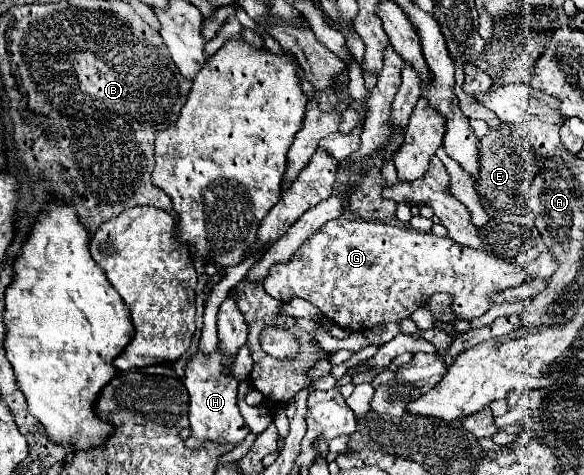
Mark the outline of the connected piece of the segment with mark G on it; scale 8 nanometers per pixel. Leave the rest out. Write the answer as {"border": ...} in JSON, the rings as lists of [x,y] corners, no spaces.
{"border":[[[333,219],[327,221],[285,265],[275,265],[263,283],[263,289],[279,301],[289,297],[303,297],[311,301],[327,319],[339,327],[365,331],[379,323],[401,321],[421,307],[421,301],[433,297],[433,293],[449,293],[453,297],[451,311],[457,319],[481,317],[489,305],[491,295],[505,289],[523,285],[529,273],[515,259],[501,259],[481,249],[459,245],[449,237],[437,237],[433,233],[419,233],[415,229],[401,229],[391,223],[363,221],[363,219]]]}

